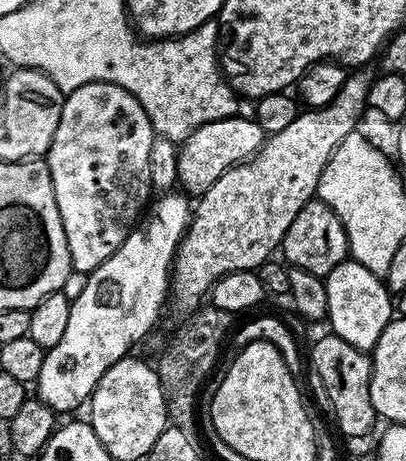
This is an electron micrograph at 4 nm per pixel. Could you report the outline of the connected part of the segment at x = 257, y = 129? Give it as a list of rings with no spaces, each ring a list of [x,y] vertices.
[[[240,117],[210,120],[210,124],[202,124],[202,128],[190,132],[190,136],[184,142],[179,143],[178,182],[189,195],[204,194],[212,187],[214,180],[218,180],[218,176],[222,176],[231,166],[253,158],[260,151],[260,145],[263,144],[266,137],[264,129],[256,123],[255,117]]]

